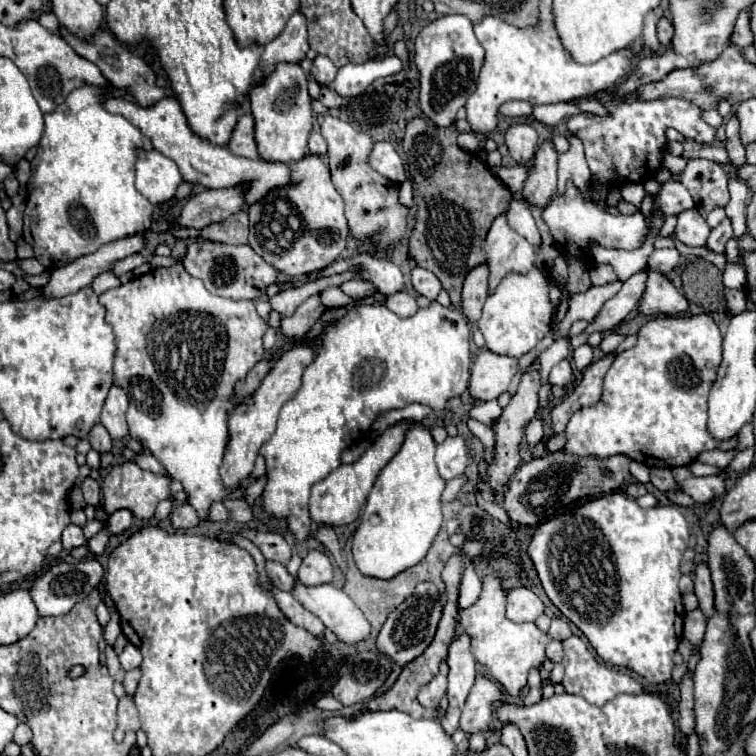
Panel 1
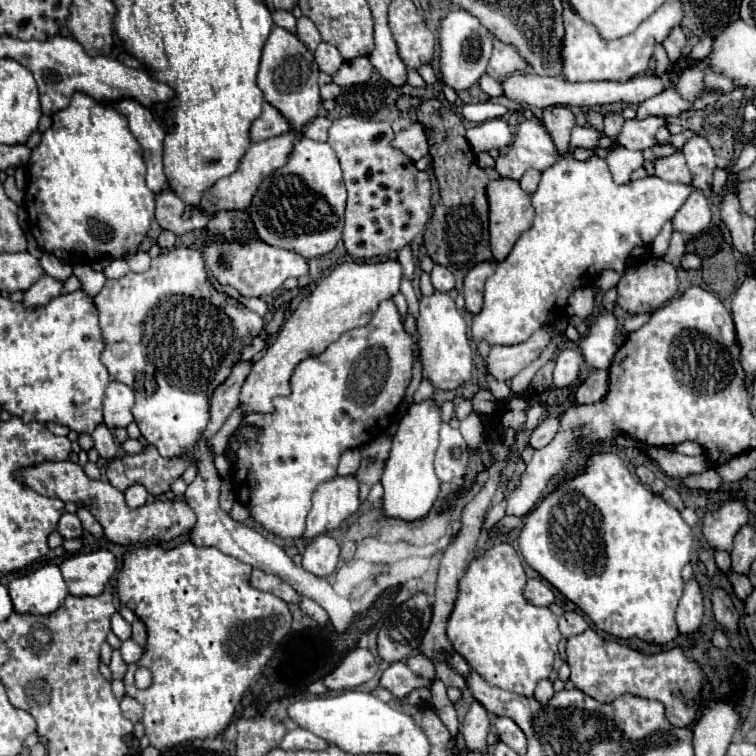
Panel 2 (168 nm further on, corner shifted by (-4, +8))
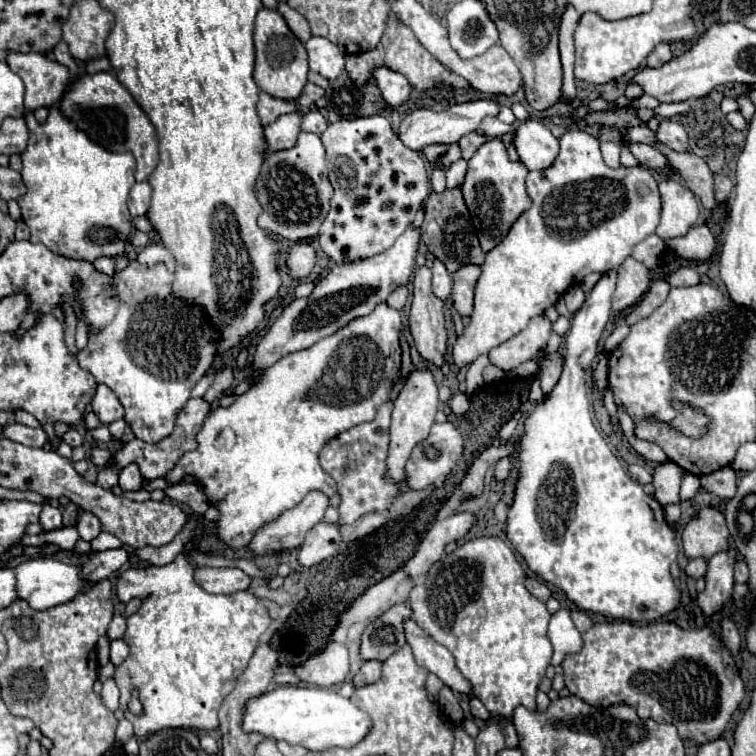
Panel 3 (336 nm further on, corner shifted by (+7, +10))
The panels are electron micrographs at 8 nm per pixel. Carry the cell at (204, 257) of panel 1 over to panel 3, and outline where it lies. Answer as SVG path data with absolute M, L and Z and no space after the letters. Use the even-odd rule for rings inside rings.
M297 243L297 245L293 245L287 251L285 265L287 265L287 273L293 279L309 277L311 269L315 265L315 251L313 251L313 247L309 243Z

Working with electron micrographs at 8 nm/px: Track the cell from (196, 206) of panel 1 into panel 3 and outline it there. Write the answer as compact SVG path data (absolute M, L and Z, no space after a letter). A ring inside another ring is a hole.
M297 111L289 115L281 115L277 121L269 123L263 133L267 143L267 155L283 151L283 149L291 149L301 131L299 125L301 125L301 113Z

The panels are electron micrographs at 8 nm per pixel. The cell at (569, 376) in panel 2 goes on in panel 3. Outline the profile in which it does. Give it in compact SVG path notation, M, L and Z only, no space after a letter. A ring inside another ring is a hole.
M555 357L555 359L549 359L549 361L543 363L541 373L539 373L543 393L551 393L551 391L553 391L553 387L557 385L557 381L559 381L559 377L561 377L561 371L563 371L563 361L561 361L561 357Z

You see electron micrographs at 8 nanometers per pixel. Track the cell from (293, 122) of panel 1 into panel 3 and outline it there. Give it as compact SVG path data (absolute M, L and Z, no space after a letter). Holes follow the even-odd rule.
M261 9L255 21L255 71L253 79L257 87L271 97L281 97L283 101L297 101L307 85L307 53L303 43L291 33L285 19L271 9Z

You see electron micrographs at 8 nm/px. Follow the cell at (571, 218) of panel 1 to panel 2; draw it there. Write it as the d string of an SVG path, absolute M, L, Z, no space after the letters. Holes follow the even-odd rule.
M574 147L564 153L552 167L542 171L540 185L536 189L536 201L532 195L532 205L536 207L534 223L516 241L510 255L496 263L494 275L486 281L484 307L474 317L472 339L476 343L486 341L488 345L516 345L524 343L536 329L544 325L546 319L560 319L566 309L566 301L576 287L588 285L600 271L612 269L620 275L626 273L626 261L636 247L648 247L652 239L660 233L662 225L674 217L682 203L692 193L690 185L668 183L658 177L644 177L628 181L624 185L614 183L606 159L592 153L590 159L578 161L572 155Z

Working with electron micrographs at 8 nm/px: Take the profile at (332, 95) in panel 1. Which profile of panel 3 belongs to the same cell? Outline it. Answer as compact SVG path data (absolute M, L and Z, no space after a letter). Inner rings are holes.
M307 83L305 89L303 89L303 93L301 93L301 97L299 97L299 103L301 105L313 105L323 95L325 95L325 89L321 89L321 87L313 85L313 83Z

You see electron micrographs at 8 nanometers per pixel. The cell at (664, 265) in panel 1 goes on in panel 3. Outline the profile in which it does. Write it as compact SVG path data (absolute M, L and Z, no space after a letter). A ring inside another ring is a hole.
M707 225L691 227L687 235L669 239L665 241L665 245L673 249L677 255L693 261L707 261L715 251L715 239L707 229Z

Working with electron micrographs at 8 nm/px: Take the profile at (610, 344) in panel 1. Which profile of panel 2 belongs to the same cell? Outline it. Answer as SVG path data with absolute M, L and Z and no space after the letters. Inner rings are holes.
M640 313L640 315L632 315L632 317L628 317L626 321L624 321L624 329L628 331L628 333L632 333L632 331L636 331L636 329L640 329L646 321L650 319L650 313Z

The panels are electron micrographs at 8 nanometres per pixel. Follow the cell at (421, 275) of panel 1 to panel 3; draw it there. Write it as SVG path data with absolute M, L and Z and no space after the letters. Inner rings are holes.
M433 261L431 271L433 271L433 293L439 299L447 299L451 295L451 275L447 273L441 261Z

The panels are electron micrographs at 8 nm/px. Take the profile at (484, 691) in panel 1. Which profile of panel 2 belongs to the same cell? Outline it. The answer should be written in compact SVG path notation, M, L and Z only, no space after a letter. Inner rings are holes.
M474 701L470 711L464 717L464 723L460 727L460 735L466 743L466 751L480 751L486 753L486 737L488 737L488 729L490 729L490 719L486 709Z

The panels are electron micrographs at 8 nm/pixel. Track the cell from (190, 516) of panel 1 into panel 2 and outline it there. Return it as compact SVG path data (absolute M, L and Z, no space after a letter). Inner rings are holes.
M44 461L40 465L22 467L16 471L16 479L34 489L40 495L56 497L60 501L80 501L104 527L104 537L118 545L146 543L146 541L172 541L180 535L186 535L196 525L196 513L184 501L152 501L138 509L126 505L124 493L112 487L108 481L90 479L78 463L72 461Z

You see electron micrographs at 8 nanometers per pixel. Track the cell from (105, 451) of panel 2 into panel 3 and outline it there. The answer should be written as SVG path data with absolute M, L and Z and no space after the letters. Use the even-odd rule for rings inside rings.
M93 447L93 451L91 451L91 461L93 461L95 465L99 465L99 467L105 467L107 463L113 461L113 457L111 457L111 453L109 453L107 449Z

